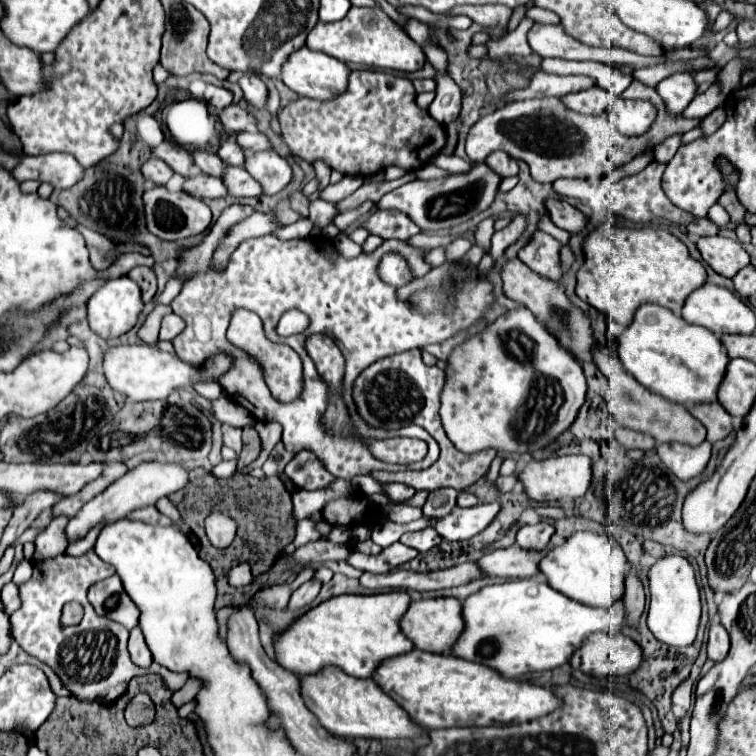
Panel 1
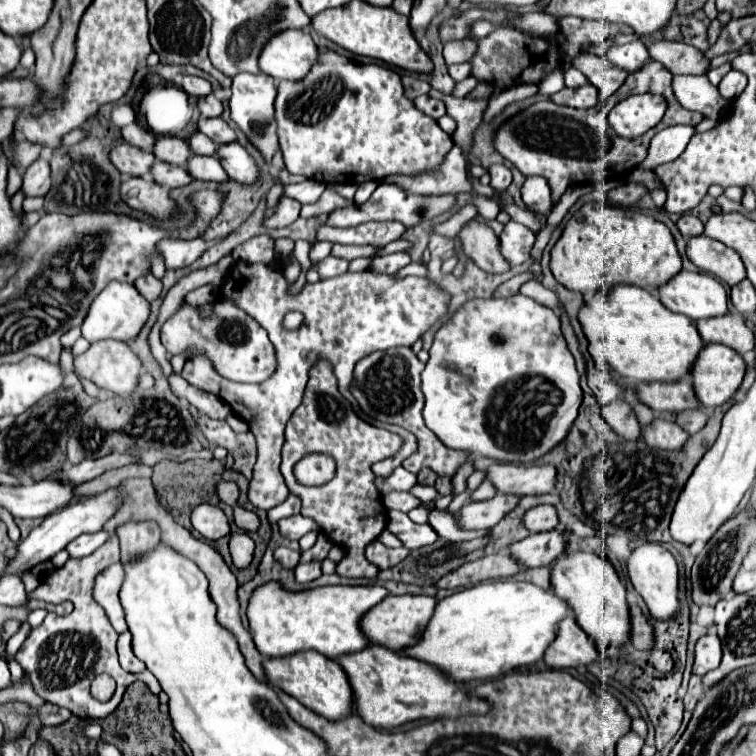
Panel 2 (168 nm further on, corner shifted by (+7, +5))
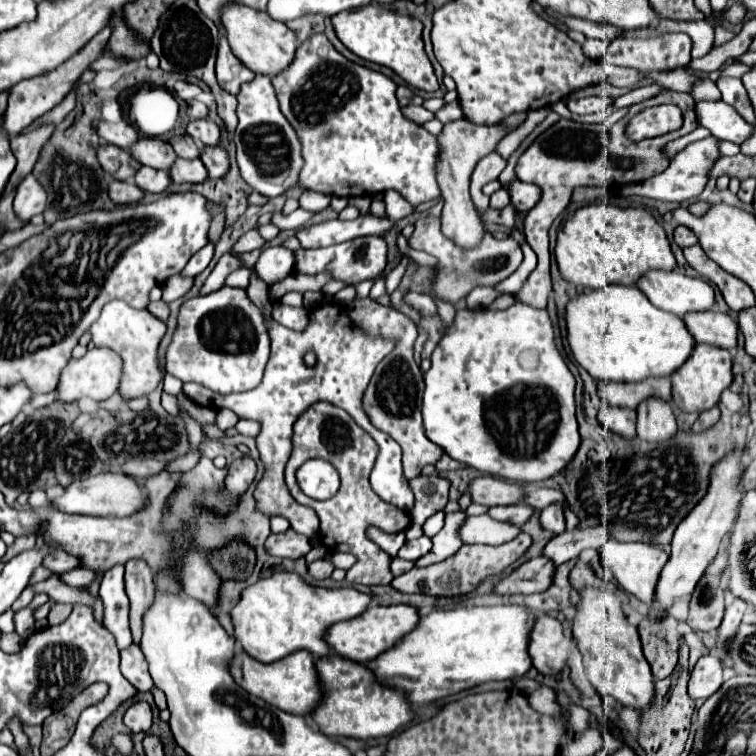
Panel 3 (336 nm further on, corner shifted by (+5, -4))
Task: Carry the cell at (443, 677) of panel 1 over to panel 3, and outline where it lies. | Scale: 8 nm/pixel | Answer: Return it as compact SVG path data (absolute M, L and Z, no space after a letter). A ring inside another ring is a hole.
M331 655L317 657L315 669L319 669L319 679L323 681L323 693L327 693L327 701L315 709L311 719L327 737L357 737L359 741L389 737L401 729L401 725L413 719L411 705L403 693L377 683L365 665Z

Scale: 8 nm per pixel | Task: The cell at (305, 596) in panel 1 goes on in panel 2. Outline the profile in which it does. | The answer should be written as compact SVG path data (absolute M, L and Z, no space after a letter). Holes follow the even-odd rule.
M313 560L313 562L309 562L309 564L299 564L299 566L295 568L295 580L297 580L299 584L311 582L311 580L315 580L315 578L319 578L319 576L321 576L321 564L319 564L317 560Z

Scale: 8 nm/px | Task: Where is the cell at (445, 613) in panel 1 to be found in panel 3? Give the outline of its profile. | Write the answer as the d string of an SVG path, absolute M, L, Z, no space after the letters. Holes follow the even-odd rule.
M373 603L359 617L339 621L339 625L331 625L331 629L327 629L327 645L331 645L331 655L347 657L349 661L353 659L359 663L367 663L375 659L379 653L393 647L405 633L409 633L417 625L417 621L419 621L419 613L409 605L383 607Z

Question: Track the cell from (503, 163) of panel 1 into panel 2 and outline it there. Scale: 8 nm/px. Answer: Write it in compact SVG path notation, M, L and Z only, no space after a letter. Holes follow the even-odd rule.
M493 164L487 168L489 170L489 176L491 176L491 188L493 190L507 190L509 184L511 184L511 170L503 164Z

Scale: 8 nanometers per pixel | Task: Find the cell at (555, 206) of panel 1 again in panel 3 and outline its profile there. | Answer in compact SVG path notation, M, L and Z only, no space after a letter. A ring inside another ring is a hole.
M519 179L511 181L505 189L507 189L507 193L509 193L509 197L511 197L511 203L513 203L513 207L515 207L517 211L529 211L529 209L533 209L533 207L539 203L539 199L541 199L539 187L531 185L531 183L523 183L523 181L519 181Z

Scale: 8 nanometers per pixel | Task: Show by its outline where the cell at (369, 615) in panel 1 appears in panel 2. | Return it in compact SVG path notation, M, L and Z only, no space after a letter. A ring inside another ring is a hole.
M267 582L259 586L249 600L249 628L257 650L265 658L291 656L313 648L323 656L337 660L343 654L371 646L361 630L361 618L387 594L389 592L383 586L323 586L305 592L283 592L277 582Z

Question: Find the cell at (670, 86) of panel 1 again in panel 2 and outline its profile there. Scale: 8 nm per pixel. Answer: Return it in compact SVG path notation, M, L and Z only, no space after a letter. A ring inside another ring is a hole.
M673 76L673 94L687 110L719 118L725 112L725 98L707 80L707 76Z

